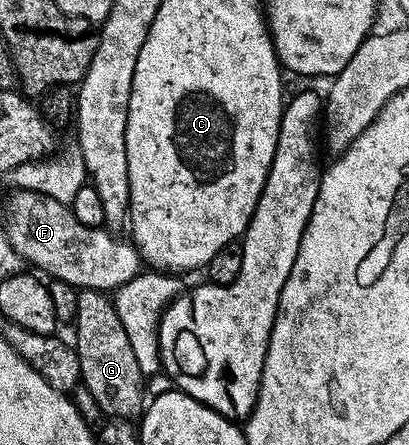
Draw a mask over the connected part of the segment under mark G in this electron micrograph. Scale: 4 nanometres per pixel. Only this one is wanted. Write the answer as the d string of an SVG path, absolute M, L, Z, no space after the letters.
M79 290L72 329L72 345L78 352L81 385L92 392L103 415L141 415L144 409L144 377L132 352L131 341L117 316L113 297L101 290Z

